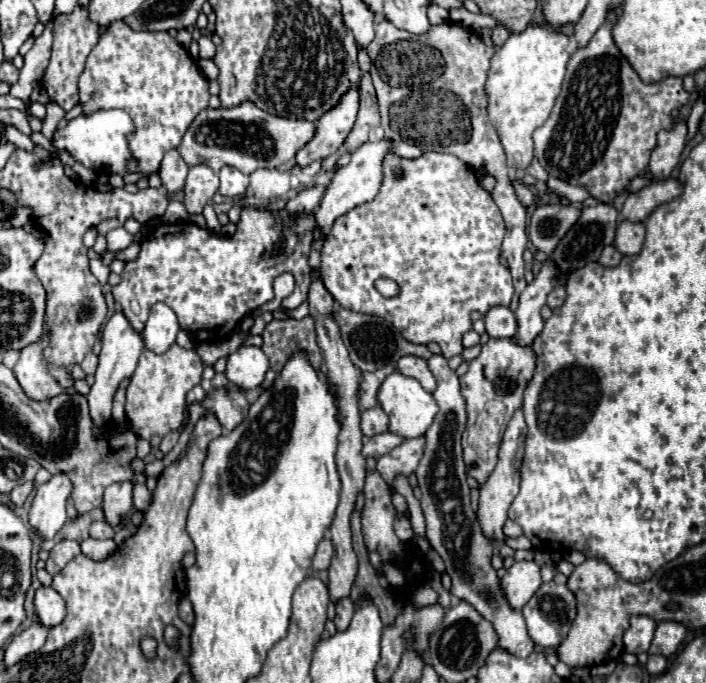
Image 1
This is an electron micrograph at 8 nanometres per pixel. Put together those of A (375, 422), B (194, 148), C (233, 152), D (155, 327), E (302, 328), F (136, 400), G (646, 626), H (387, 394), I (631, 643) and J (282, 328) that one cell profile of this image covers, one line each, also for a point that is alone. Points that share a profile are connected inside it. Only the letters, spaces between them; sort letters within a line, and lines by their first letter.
A
B C
D
E J
F
G I
H

